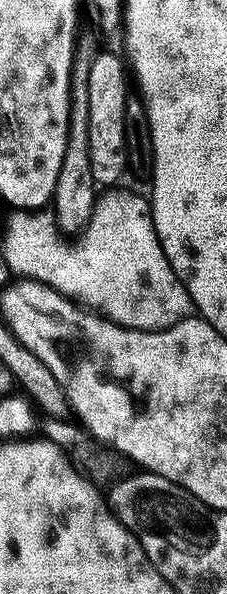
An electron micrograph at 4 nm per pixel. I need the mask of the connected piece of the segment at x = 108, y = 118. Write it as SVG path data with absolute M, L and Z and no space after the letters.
M99 52L96 56L90 57L91 65L89 66L88 74L88 154L89 154L89 166L92 170L92 178L95 180L96 185L102 186L102 184L115 184L123 176L123 171L128 171L129 165L127 162L127 139L125 138L125 110L129 103L129 97L127 97L127 76L129 80L129 68L123 60L115 52Z

